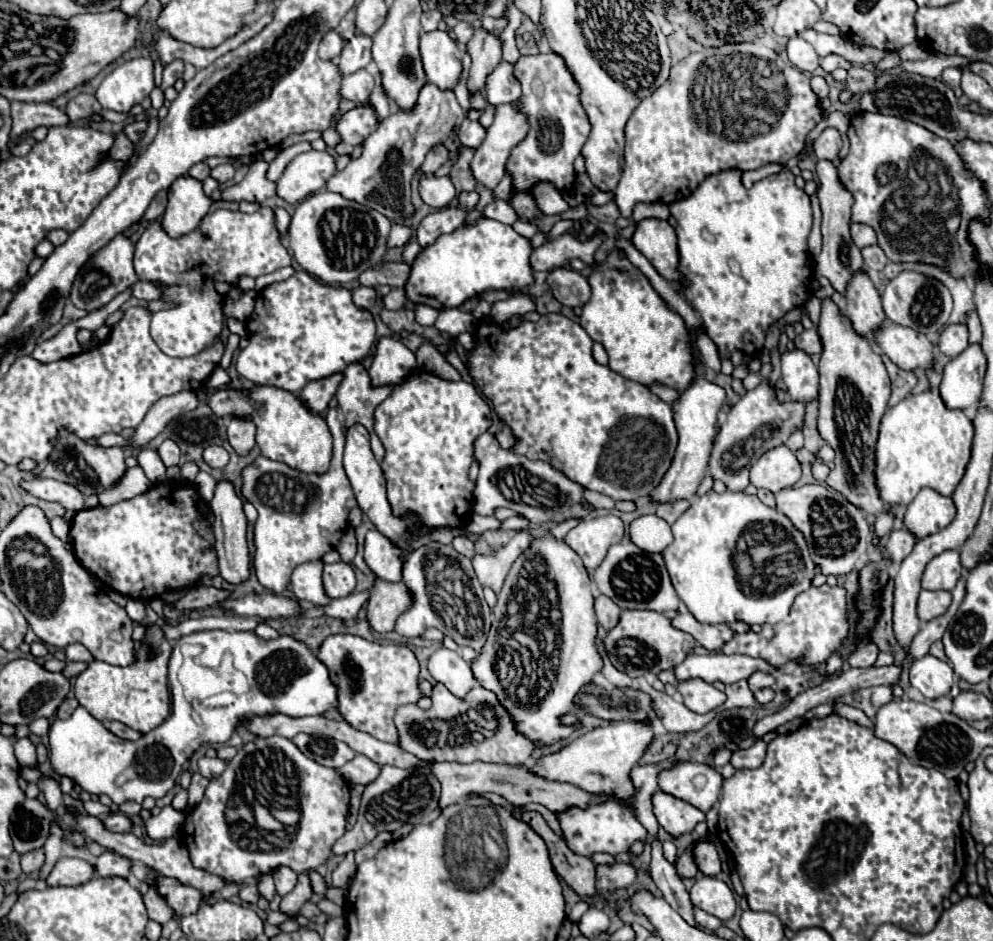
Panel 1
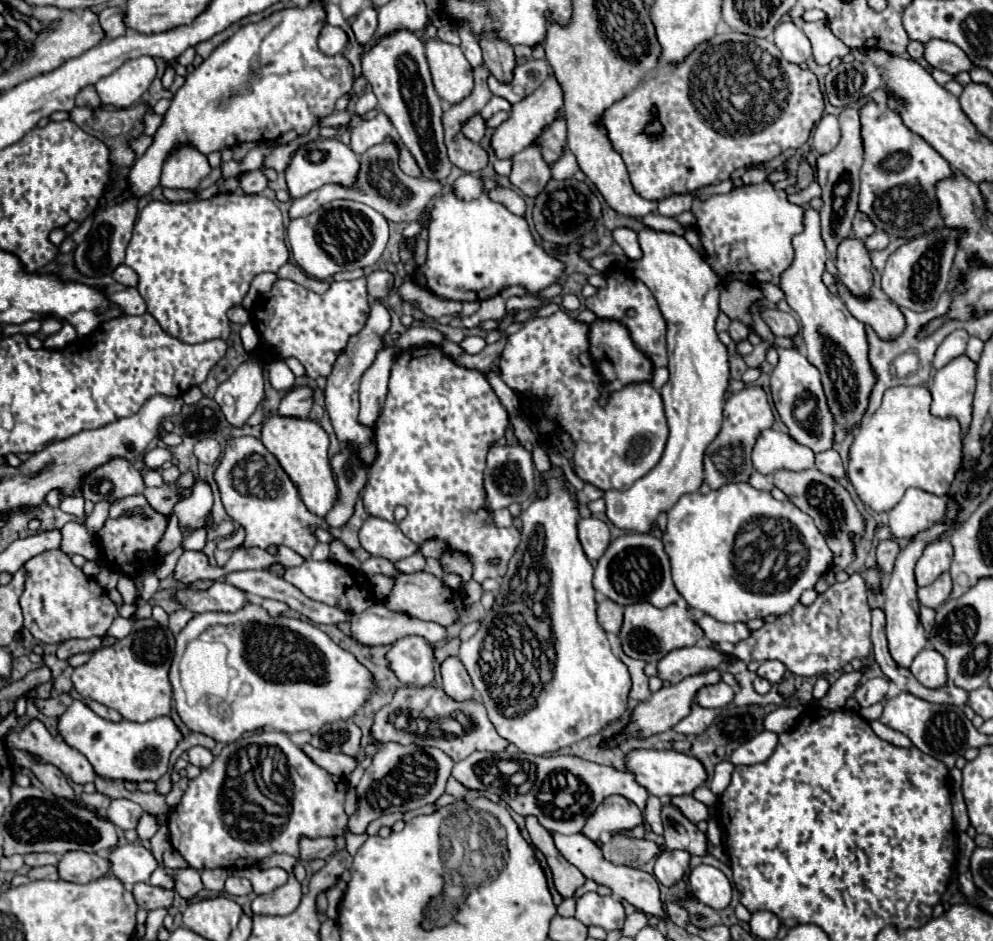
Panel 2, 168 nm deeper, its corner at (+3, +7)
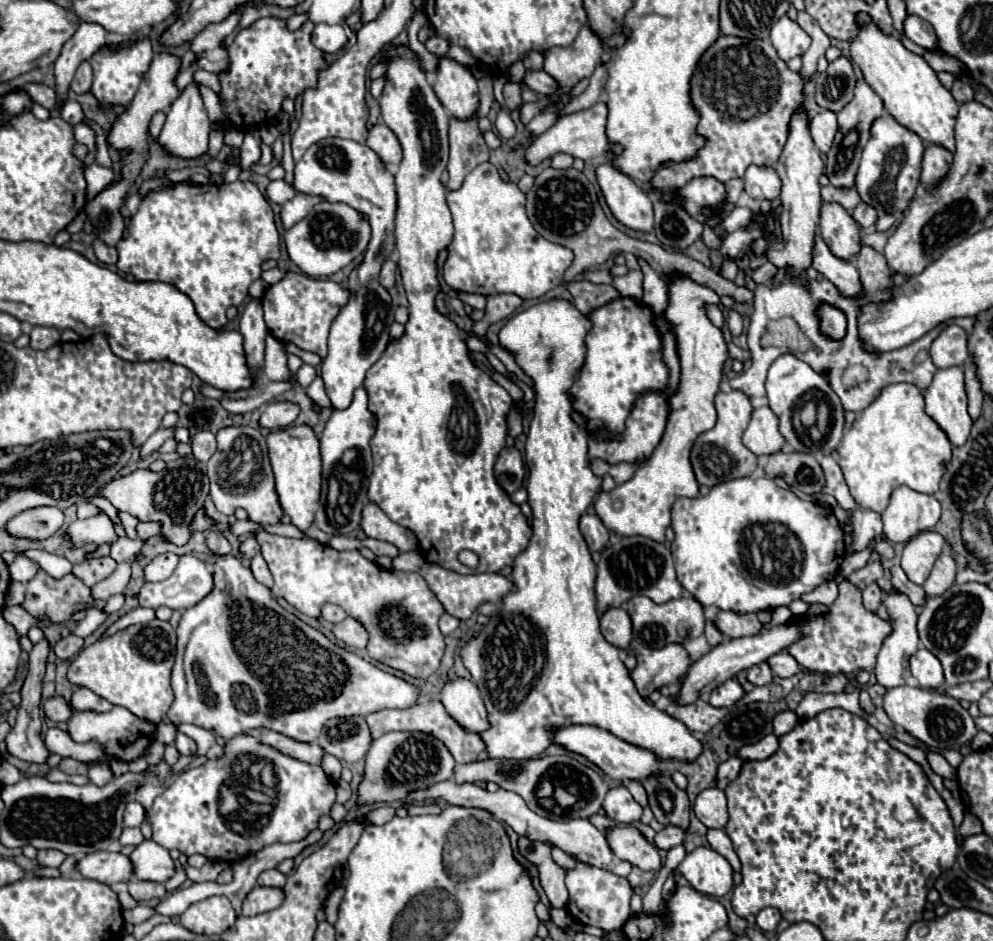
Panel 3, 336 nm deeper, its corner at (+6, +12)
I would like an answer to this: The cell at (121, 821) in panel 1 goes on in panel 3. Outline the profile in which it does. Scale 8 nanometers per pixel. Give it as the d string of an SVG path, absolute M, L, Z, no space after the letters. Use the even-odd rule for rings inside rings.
M129 802L125 810L125 826L141 826L143 818L145 818L143 806L137 802Z

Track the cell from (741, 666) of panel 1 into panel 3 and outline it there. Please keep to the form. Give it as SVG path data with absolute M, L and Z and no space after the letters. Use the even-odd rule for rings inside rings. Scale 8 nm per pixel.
M637 644L635 648L638 652L637 666L629 672L629 676L643 698L661 686L671 686L681 680L691 664L687 650L683 650L679 644L653 649Z

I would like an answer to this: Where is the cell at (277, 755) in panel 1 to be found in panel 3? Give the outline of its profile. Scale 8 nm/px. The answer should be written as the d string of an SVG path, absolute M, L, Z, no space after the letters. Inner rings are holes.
M241 734L225 744L223 758L207 762L205 766L199 766L199 768L181 772L177 780L153 802L151 840L155 840L167 850L177 848L187 856L203 854L209 860L231 864L231 862L237 862L237 858L243 858L265 846L271 846L277 842L287 844L287 842L297 842L305 838L309 832L317 828L319 818L323 814L329 814L333 804L335 804L335 786L319 766L311 766L291 756L283 756L275 748L261 744L257 738ZM241 754L253 754L257 758L269 760L273 764L273 774L277 778L275 802L269 812L269 820L259 826L227 826L227 822L223 822L223 814L219 812L221 808L219 790L225 784L225 780L231 778L233 762Z

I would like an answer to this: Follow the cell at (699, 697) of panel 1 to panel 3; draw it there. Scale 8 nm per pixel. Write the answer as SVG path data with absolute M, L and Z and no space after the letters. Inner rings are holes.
M727 680L727 682L723 682L721 686L717 686L717 688L711 692L709 704L711 704L711 706L719 706L719 708L729 708L729 706L733 706L735 702L739 702L743 696L745 696L743 686L741 686L737 680Z

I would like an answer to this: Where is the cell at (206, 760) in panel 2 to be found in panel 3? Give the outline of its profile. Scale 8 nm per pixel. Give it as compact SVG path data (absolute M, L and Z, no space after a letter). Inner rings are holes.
M177 734L177 738L175 738L175 746L177 746L179 754L193 754L193 752L197 752L195 742L193 742L189 736L185 736L185 734Z

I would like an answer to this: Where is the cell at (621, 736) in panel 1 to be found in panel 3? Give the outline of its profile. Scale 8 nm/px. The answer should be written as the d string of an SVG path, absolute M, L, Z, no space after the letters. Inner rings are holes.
M779 624L779 626L769 626L765 632L759 632L755 636L747 636L747 638L737 638L737 640L729 640L727 644L719 644L715 646L709 654L705 654L703 658L699 658L697 662L691 664L687 680L683 682L681 690L679 690L679 700L683 704L691 704L695 702L703 692L711 692L715 690L721 682L733 678L735 674L739 674L741 670L749 670L755 664L765 662L769 656L781 652L783 648L791 646L793 642L797 642L801 636L801 626L799 624Z

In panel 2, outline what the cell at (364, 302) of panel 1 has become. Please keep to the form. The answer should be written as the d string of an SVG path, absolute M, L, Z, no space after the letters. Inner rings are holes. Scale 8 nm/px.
M374 271L366 277L368 281L368 295L374 299L384 299L394 283L394 277L388 271Z

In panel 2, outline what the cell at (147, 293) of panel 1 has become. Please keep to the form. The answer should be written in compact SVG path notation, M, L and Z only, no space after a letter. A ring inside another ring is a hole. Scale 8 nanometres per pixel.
M120 265L120 267L112 273L112 277L114 277L118 283L136 289L136 271L132 271L128 265Z

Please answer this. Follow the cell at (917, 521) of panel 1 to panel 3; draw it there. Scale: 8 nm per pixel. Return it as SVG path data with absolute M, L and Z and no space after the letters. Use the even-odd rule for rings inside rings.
M907 486L893 492L887 510L883 512L883 536L889 542L907 542L919 532L933 528L939 522L941 504Z

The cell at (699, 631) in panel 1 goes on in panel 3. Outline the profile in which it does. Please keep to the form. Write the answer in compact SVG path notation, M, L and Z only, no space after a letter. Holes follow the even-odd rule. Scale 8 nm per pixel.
M721 612L715 618L717 628L729 638L743 638L759 634L763 624L757 620L757 614L737 614L737 612Z

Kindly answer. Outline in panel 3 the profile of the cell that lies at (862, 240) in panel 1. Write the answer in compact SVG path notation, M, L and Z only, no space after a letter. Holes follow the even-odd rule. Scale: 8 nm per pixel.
M861 202L851 216L853 216L863 228L873 228L873 224L875 224L875 220L877 220L877 210L875 210L873 206Z

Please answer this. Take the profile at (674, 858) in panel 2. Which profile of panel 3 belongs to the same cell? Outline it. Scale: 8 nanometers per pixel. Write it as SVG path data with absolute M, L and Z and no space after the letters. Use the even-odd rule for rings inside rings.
M613 826L603 830L611 852L621 858L631 862L633 866L641 870L651 870L659 872L661 868L661 858L657 848L647 842L647 838L641 838L641 832L635 826Z

